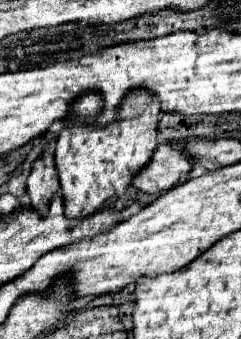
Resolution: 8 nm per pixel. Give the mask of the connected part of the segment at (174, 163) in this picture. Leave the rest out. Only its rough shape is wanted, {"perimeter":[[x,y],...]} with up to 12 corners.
{"perimeter":[[158,143],[132,185],[158,195],[192,165],[170,143]]}

